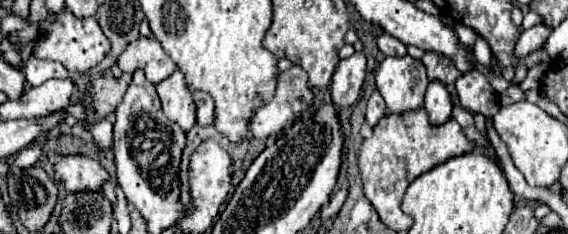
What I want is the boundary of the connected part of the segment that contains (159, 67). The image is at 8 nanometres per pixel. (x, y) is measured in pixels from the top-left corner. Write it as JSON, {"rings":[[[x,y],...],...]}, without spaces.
{"rings":[[[139,37],[137,41],[129,43],[125,53],[119,57],[119,67],[123,71],[141,69],[151,83],[163,81],[177,69],[155,37]]]}

